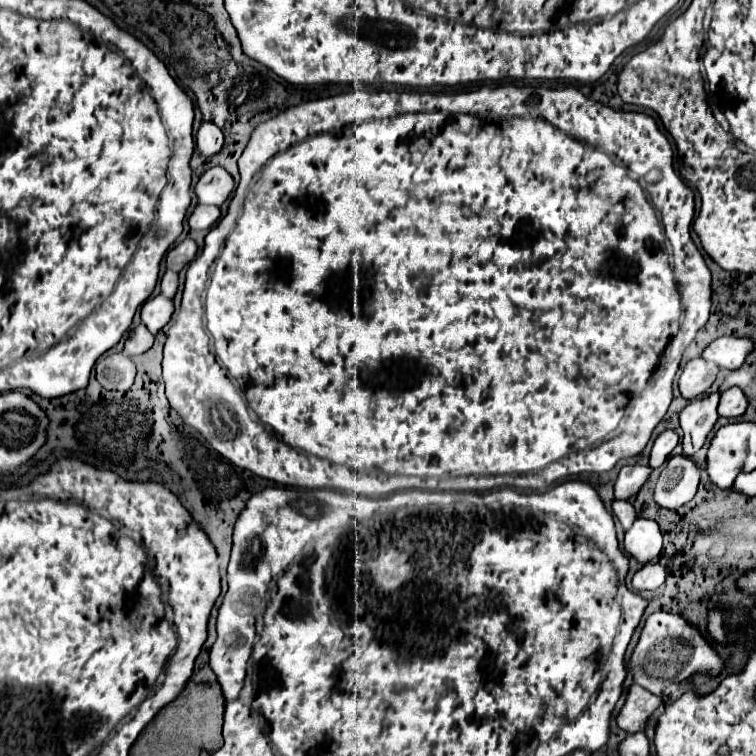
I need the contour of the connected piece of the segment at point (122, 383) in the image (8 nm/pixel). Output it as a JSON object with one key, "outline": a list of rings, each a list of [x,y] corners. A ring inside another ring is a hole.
{"outline":[[[112,353],[104,355],[96,363],[96,379],[104,389],[116,389],[126,391],[134,383],[136,367],[130,357],[124,353]]]}

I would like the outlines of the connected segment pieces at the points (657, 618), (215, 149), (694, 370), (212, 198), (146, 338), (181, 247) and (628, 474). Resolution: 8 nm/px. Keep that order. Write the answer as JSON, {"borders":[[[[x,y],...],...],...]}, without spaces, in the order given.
{"borders":[[[[658,611],[658,613],[652,613],[644,623],[640,641],[634,647],[632,657],[630,657],[630,669],[632,669],[634,681],[638,681],[644,689],[660,695],[662,685],[680,683],[696,671],[698,673],[708,671],[708,673],[716,675],[722,669],[722,661],[718,659],[718,655],[712,651],[710,643],[700,635],[700,631],[696,627],[686,623],[680,615],[670,615],[670,613]]],[[[202,123],[202,127],[198,129],[198,135],[196,135],[196,147],[204,159],[218,155],[220,149],[224,147],[222,131],[214,123]]],[[[702,357],[688,361],[678,381],[682,397],[688,401],[702,397],[716,381],[716,375],[718,375],[718,367],[714,363],[708,363]]],[[[222,167],[208,169],[198,179],[198,183],[194,187],[200,203],[204,203],[204,205],[216,205],[216,207],[220,207],[230,197],[232,189],[234,189],[234,179]]],[[[138,325],[136,329],[132,329],[126,337],[126,343],[124,343],[124,353],[126,355],[140,355],[144,351],[148,351],[154,343],[154,335],[144,327],[144,325]]],[[[186,239],[186,241],[178,243],[166,255],[166,269],[180,273],[196,257],[196,251],[198,251],[198,247],[192,239]]],[[[642,465],[622,467],[616,479],[616,485],[614,485],[614,497],[624,499],[624,501],[634,497],[640,491],[640,487],[646,483],[650,471],[652,471],[650,467],[642,467]]]]}

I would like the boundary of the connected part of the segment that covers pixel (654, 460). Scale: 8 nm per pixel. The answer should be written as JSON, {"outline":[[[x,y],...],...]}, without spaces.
{"outline":[[[662,431],[658,435],[658,439],[654,441],[654,447],[652,447],[652,453],[650,453],[650,467],[660,467],[666,457],[672,453],[672,449],[678,445],[678,433],[676,431]]]}

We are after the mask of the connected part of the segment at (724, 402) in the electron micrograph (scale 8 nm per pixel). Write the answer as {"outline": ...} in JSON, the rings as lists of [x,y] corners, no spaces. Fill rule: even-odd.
{"outline":[[[732,387],[720,395],[720,405],[718,405],[718,415],[720,417],[740,417],[748,407],[748,401],[744,393],[738,387]]]}

